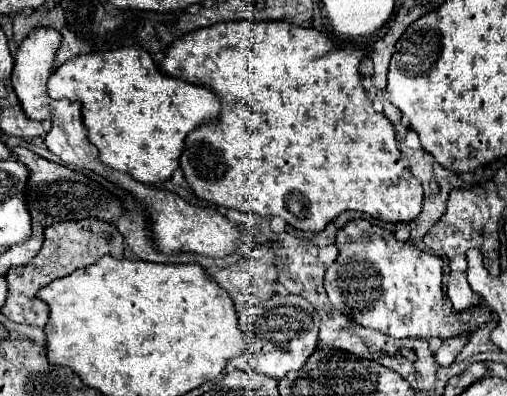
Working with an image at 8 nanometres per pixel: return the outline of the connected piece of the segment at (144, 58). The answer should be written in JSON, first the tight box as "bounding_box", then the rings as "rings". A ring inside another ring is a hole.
{"bounding_box":[47,47,221,183],"rings":[[[121,47],[115,51],[95,51],[87,55],[77,55],[57,67],[47,83],[49,95],[65,97],[69,101],[83,103],[83,123],[87,127],[89,141],[99,149],[101,161],[117,171],[129,173],[141,183],[167,181],[179,167],[179,155],[183,151],[183,141],[189,131],[205,121],[215,121],[221,111],[219,97],[207,87],[193,85],[169,75],[163,75],[147,51],[139,47]]]}

